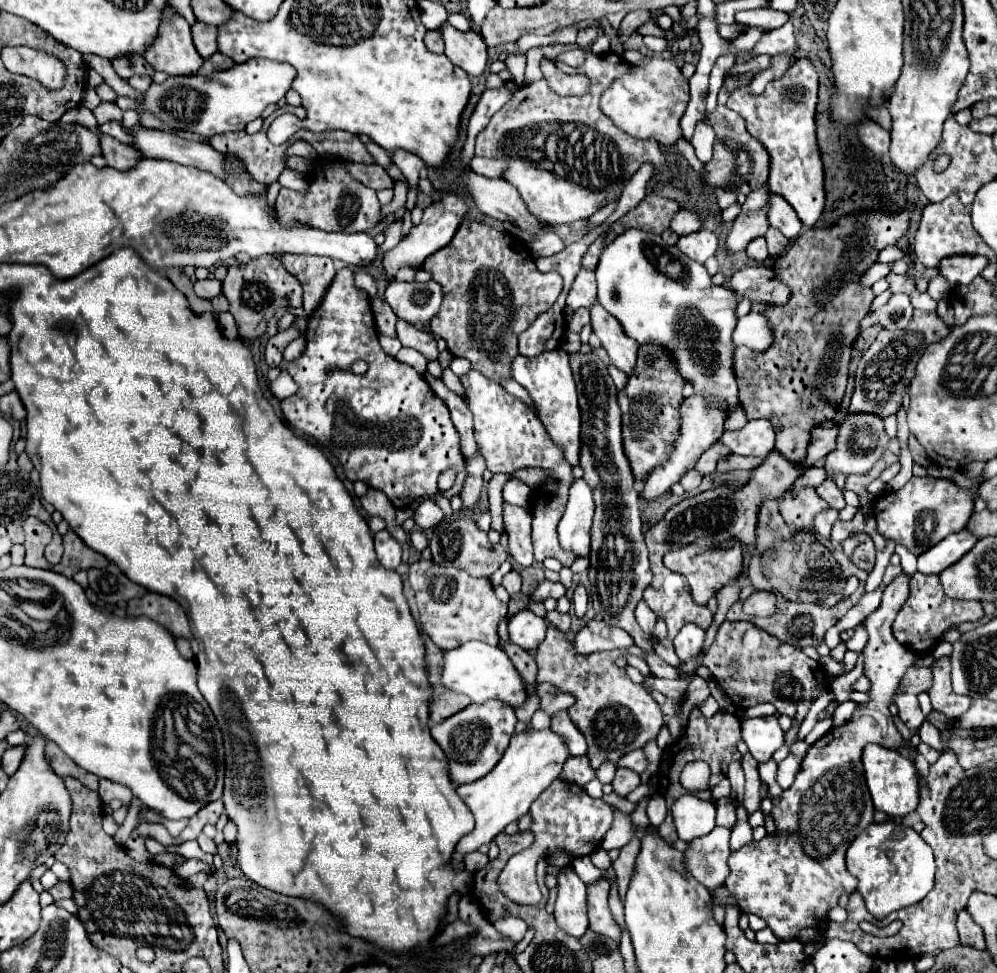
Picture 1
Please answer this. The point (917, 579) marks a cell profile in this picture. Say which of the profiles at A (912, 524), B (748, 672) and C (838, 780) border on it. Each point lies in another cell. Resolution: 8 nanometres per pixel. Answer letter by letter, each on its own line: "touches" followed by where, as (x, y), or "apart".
A: apart
B: apart
C: touches (894, 620)

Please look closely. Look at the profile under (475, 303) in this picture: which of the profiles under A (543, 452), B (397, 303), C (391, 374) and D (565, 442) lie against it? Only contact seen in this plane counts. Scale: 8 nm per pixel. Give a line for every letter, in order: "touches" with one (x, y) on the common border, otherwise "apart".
A: touches (485, 376)
B: touches (440, 302)
C: apart
D: touches (510, 366)

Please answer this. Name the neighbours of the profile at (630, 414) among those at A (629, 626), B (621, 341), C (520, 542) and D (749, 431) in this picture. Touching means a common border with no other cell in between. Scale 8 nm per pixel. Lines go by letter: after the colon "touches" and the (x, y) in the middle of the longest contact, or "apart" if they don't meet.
A: touches (622, 440)
B: touches (637, 362)
C: apart
D: apart

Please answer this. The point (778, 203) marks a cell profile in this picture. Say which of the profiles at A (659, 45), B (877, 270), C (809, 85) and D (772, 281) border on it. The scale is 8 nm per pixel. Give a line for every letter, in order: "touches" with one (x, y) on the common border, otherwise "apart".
A: apart
B: apart
C: touches (791, 207)
D: apart

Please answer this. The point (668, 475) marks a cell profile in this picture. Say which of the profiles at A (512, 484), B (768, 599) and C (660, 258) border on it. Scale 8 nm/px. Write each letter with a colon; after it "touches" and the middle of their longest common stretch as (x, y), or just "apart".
A: apart
B: apart
C: touches (701, 397)

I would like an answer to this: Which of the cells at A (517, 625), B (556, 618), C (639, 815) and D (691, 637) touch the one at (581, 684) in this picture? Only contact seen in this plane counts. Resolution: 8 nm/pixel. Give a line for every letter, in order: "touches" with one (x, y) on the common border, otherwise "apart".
A: touches (543, 639)
B: touches (557, 628)
C: apart
D: apart

